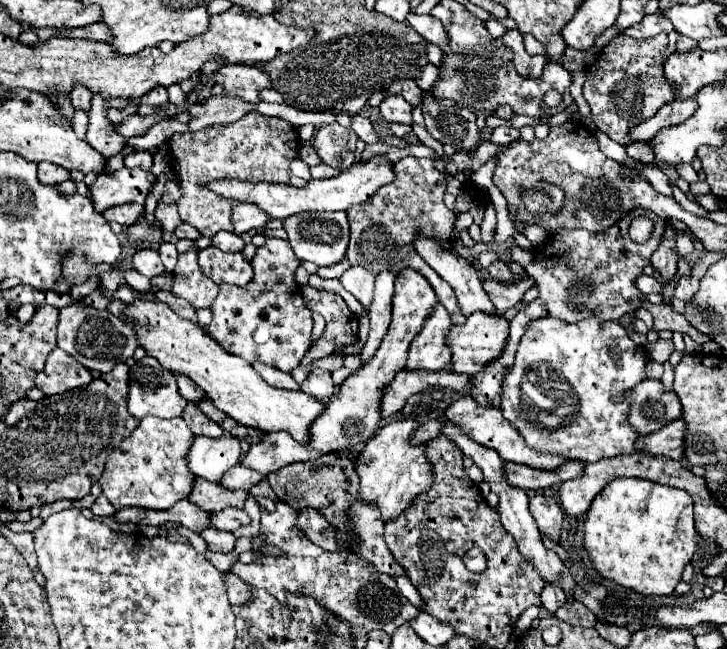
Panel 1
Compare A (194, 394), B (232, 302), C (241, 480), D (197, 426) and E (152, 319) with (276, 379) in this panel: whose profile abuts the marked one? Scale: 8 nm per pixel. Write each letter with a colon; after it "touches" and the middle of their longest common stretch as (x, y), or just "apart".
A: apart
B: touches (271, 366)
C: apart
D: apart
E: touches (269, 383)

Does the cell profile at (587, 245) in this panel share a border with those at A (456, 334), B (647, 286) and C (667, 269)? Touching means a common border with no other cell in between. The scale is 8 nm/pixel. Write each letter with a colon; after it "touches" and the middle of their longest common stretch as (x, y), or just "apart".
A: touches (499, 355)
B: touches (637, 287)
C: touches (657, 247)

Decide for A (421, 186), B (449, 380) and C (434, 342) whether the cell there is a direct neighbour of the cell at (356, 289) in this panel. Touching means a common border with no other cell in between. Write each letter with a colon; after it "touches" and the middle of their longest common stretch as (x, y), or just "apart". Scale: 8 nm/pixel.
A: touches (365, 268)
B: apart
C: apart

